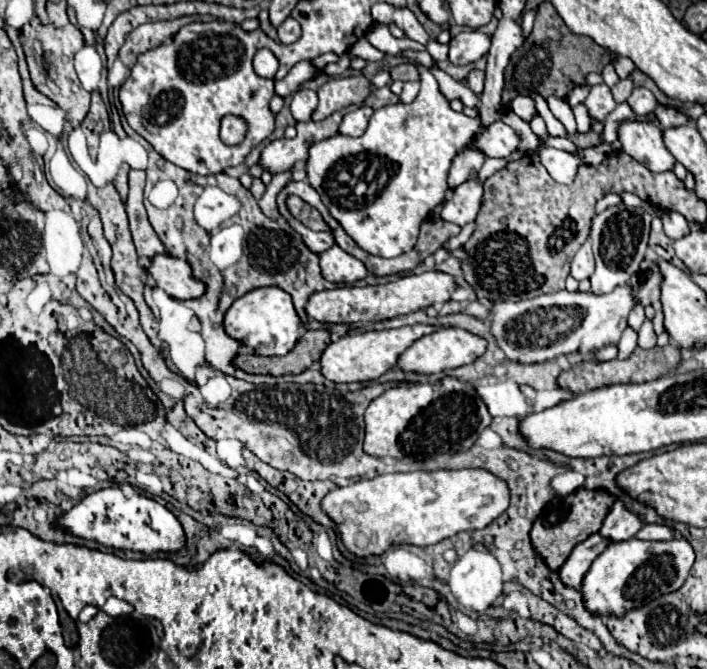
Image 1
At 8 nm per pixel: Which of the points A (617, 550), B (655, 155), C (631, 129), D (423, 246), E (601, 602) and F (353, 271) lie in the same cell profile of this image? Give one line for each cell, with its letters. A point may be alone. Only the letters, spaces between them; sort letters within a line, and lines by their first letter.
A E
B C
D
F

